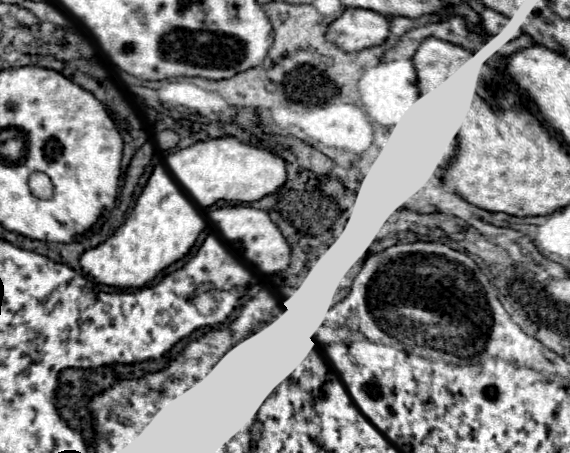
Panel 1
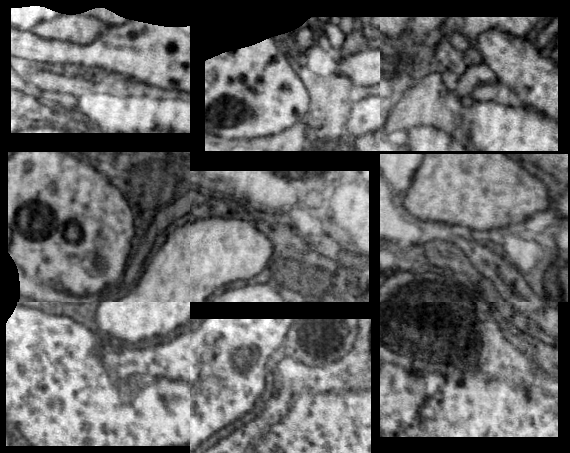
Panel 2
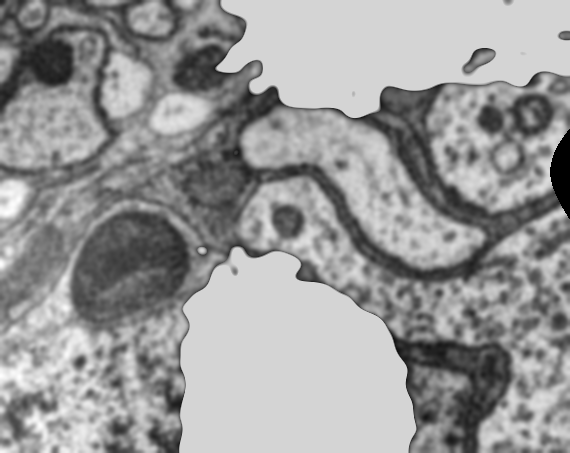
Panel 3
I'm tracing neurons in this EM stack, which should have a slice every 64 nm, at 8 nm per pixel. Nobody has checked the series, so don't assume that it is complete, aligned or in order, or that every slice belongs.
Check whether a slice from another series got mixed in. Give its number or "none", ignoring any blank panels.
none

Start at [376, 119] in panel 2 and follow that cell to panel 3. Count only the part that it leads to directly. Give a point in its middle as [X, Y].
[152, 17]

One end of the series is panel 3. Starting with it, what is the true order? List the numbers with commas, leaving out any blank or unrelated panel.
3, 1, 2

